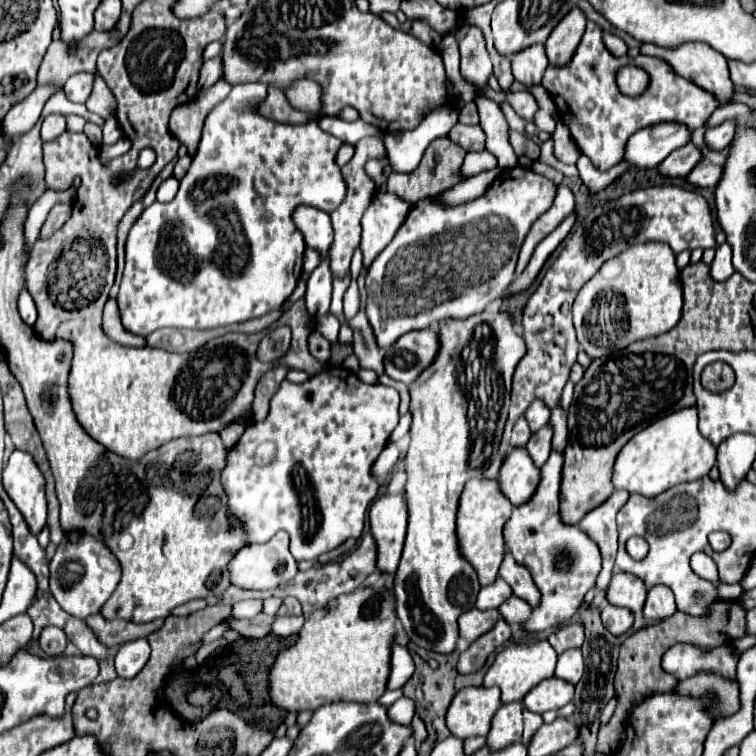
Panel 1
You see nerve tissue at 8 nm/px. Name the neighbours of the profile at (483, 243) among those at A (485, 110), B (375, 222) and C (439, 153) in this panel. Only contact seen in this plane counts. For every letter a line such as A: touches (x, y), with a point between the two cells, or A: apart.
A: touches (509, 167)
B: touches (392, 239)
C: touches (424, 198)

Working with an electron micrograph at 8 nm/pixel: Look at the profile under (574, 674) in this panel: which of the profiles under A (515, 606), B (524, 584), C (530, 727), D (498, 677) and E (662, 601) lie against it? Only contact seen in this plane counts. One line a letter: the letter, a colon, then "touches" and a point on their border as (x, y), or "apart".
A: apart
B: apart
C: apart
D: touches (555, 666)
E: apart

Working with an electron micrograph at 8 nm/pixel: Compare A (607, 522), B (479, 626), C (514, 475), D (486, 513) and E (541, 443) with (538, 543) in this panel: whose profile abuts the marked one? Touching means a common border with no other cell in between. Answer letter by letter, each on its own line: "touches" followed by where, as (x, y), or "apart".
A: touches (598, 548)
B: apart
C: touches (535, 490)
D: touches (503, 528)
E: touches (547, 458)

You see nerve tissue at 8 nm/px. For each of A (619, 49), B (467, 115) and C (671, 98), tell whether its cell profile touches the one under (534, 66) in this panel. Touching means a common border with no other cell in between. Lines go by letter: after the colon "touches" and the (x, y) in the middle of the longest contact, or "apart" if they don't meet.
A: apart
B: apart
C: touches (542, 75)

